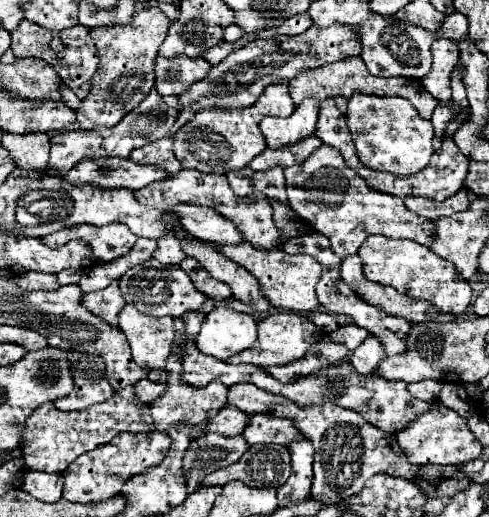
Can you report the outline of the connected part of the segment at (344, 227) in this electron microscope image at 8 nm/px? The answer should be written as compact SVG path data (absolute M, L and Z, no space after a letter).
M322 145L306 163L286 169L286 189L290 207L306 221L314 225L316 231L324 233L332 241L332 251L338 257L348 257L358 253L358 247L370 235L384 235L390 239L410 239L420 245L430 245L436 227L434 221L422 219L406 209L402 199L374 191L366 187L364 179L358 177L350 167L346 167L342 155L334 147Z

